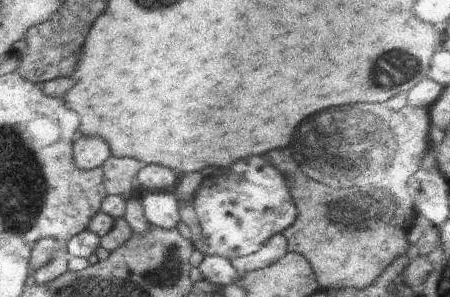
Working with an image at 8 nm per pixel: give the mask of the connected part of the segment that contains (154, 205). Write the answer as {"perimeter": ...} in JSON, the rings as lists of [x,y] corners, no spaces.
{"perimeter":[[[168,191],[147,193],[141,200],[145,218],[153,226],[170,229],[181,221],[177,197]]]}

